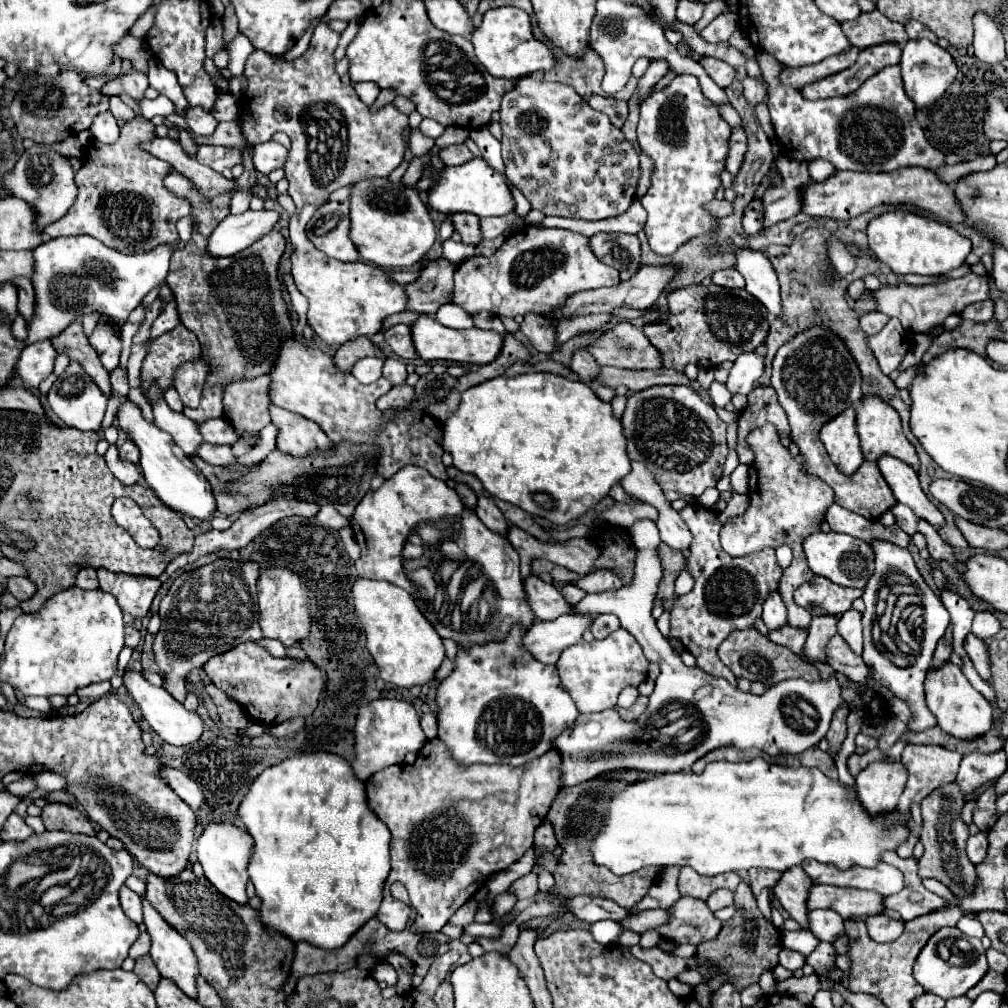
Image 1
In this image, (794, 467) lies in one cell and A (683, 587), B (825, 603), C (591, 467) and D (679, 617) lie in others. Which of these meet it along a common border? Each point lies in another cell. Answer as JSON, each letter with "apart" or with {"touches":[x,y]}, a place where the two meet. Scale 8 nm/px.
{"A":"apart","B":{"touches":[796,603]},"C":"apart","D":{"touches":[725,523]}}

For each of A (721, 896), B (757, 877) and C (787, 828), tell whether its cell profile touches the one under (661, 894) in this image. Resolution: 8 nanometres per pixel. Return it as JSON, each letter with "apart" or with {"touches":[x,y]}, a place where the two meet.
{"A":"apart","B":"apart","C":{"touches":[671,865]}}

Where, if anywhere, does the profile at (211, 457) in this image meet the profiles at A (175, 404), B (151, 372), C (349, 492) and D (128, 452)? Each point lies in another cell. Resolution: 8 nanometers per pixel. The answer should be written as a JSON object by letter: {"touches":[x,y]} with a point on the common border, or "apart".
{"A":"apart","B":"apart","C":{"touches":[211,463]},"D":"apart"}

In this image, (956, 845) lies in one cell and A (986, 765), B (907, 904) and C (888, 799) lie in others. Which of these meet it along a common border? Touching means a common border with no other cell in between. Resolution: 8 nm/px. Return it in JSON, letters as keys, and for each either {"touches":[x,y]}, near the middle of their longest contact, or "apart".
{"A":{"touches":[959,788]},"B":{"touches":[917,871]},"C":"apart"}

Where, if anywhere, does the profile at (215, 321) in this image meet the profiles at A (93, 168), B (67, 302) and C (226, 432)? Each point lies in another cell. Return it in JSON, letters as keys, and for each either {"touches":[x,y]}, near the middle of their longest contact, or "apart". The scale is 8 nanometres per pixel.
{"A":{"touches":[174,193]},"B":{"touches":[170,260]},"C":{"touches":[210,418]}}

